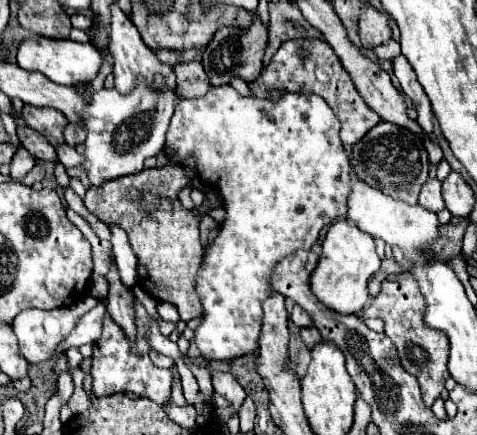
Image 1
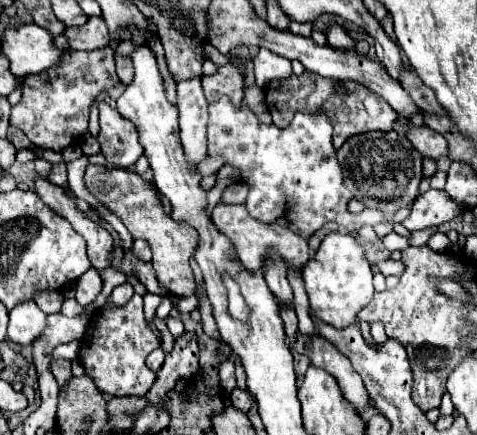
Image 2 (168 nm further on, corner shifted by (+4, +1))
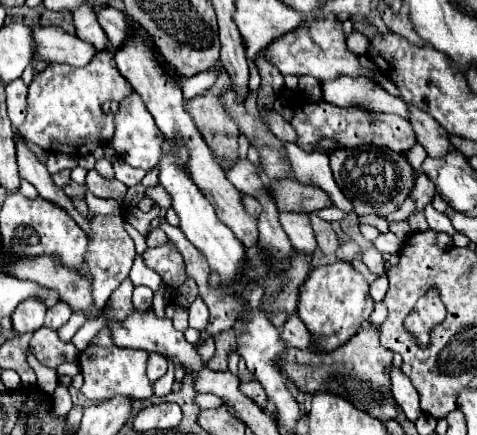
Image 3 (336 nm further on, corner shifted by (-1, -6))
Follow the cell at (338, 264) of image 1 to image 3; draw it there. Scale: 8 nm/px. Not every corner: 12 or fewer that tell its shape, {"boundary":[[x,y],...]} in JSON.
{"boundary":[[344,260],[308,274],[298,316],[318,350],[346,344],[374,300]]}

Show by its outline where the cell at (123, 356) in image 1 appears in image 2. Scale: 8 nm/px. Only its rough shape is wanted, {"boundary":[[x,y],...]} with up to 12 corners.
{"boundary":[[143,297],[93,313],[77,359],[101,393],[143,397],[160,346]]}

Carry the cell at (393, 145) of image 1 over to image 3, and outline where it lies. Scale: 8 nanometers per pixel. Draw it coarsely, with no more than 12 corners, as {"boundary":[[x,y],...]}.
{"boundary":[[374,144],[332,152],[336,184],[358,216],[384,216],[418,176]]}

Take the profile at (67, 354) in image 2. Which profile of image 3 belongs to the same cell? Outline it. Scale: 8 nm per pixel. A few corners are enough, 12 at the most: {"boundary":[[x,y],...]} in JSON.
{"boundary":[[94,216],[88,268],[94,308],[128,276],[134,240],[124,216]]}

